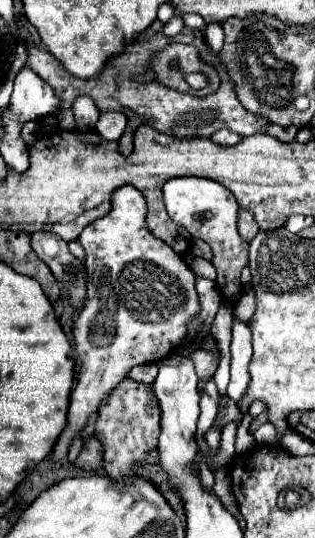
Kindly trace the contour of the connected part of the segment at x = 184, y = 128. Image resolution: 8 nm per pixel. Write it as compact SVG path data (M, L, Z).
M152 22L140 36L136 42L130 42L126 44L122 56L118 54L116 58L108 58L102 72L96 76L96 78L90 78L90 80L84 80L84 78L76 78L72 74L68 74L60 62L56 62L56 58L46 52L46 50L40 50L32 44L26 44L26 50L28 50L28 60L26 64L46 82L50 84L50 88L54 90L54 94L60 98L60 104L58 108L72 108L74 100L78 96L84 96L88 94L96 108L100 112L108 112L108 110L114 110L114 112L124 112L128 118L128 128L124 132L124 136L120 138L120 154L130 154L132 152L132 142L134 142L134 130L140 126L140 124L146 124L146 126L152 126L154 130L158 130L160 134L168 134L168 136L178 136L178 138L210 138L216 130L222 130L222 128L228 128L228 130L234 130L236 134L240 136L252 136L252 134L268 134L268 136L274 136L278 138L280 142L292 142L298 128L296 126L288 126L288 128L282 128L282 126L276 126L276 124L270 124L266 120L258 120L258 124L262 126L262 130L256 130L256 116L254 114L246 114L246 110L240 106L236 94L234 94L234 86L228 78L228 74L224 72L222 74L222 84L220 88L214 92L214 94L208 94L204 98L198 98L198 96L190 96L190 94L182 94L182 92L176 92L176 90L170 90L170 88L164 88L156 82L152 84L134 84L132 76L134 74L144 74L148 70L148 62L152 58L154 52L162 50L164 46L168 44L168 38L162 34L162 22Z

